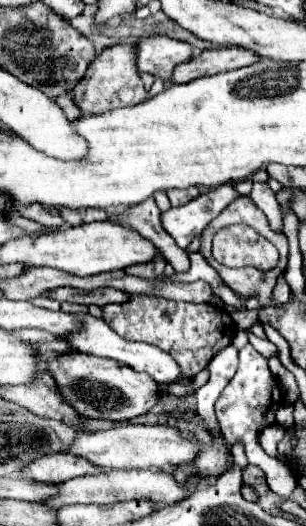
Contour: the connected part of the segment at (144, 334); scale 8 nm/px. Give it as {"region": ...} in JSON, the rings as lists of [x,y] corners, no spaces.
{"region":[[[150,295],[150,319],[126,319],[126,313],[120,305],[106,305],[102,307],[102,311],[102,319],[120,337],[128,341],[144,341],[170,353],[178,363],[184,381],[190,381],[198,371],[202,371],[218,351],[232,343],[232,337],[236,333],[236,323],[232,321],[232,317],[224,309],[210,303],[176,303]]]}

